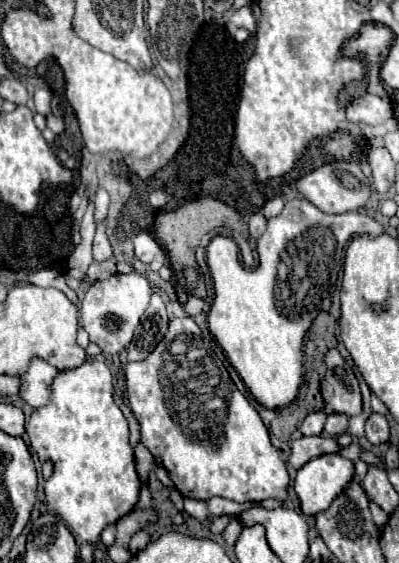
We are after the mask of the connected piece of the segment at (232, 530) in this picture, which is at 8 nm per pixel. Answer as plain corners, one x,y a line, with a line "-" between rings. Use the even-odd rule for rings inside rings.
232,516
230,524
226,526
226,530
224,530
222,536
224,536
224,540
226,540
228,546
234,546
236,540
238,540
238,536
240,536
240,532
242,532
242,524
236,520
236,516

